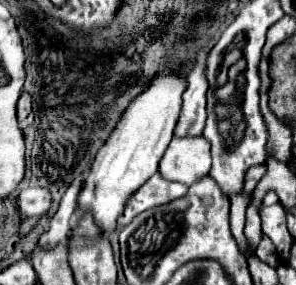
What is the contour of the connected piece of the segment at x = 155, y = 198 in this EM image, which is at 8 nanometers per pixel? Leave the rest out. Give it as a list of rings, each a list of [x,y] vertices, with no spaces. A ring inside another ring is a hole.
[[[155,173],[149,183],[145,183],[131,199],[129,205],[125,207],[125,213],[119,217],[119,227],[125,227],[127,223],[133,221],[133,217],[137,217],[139,213],[159,207],[159,205],[167,205],[173,199],[185,197],[187,189],[185,185],[177,185],[171,181],[165,181],[159,173]]]

